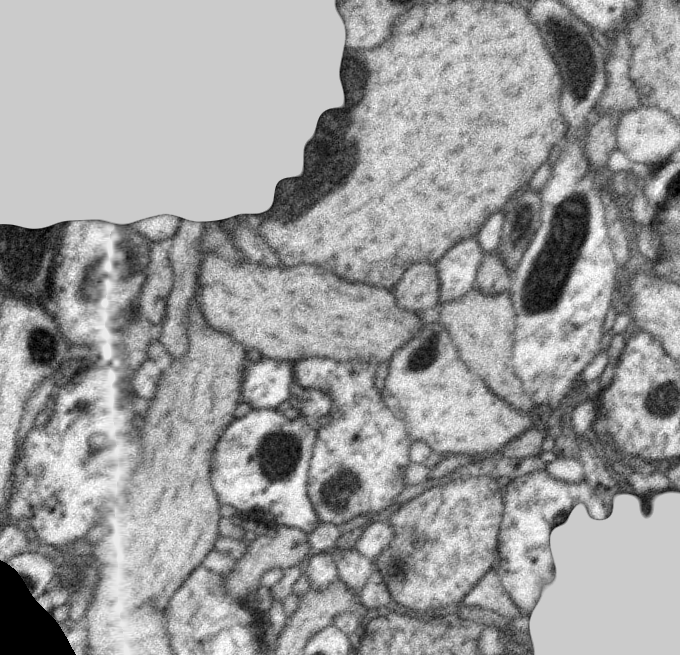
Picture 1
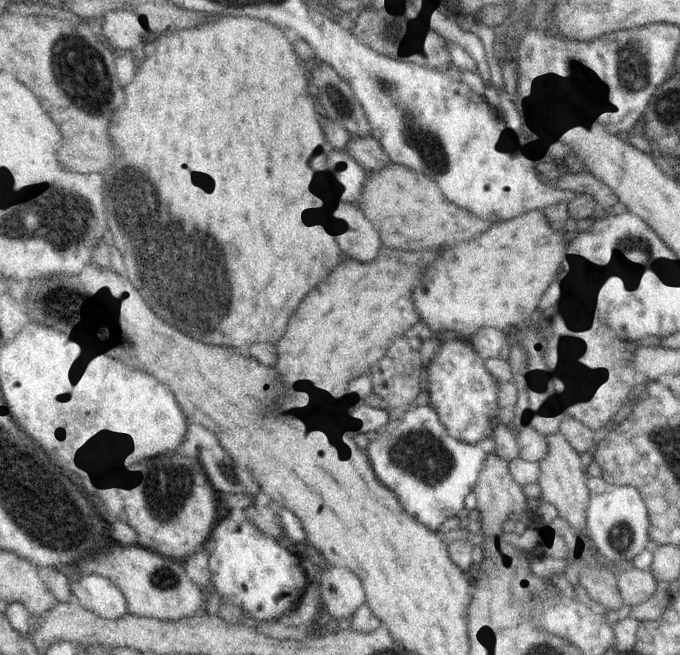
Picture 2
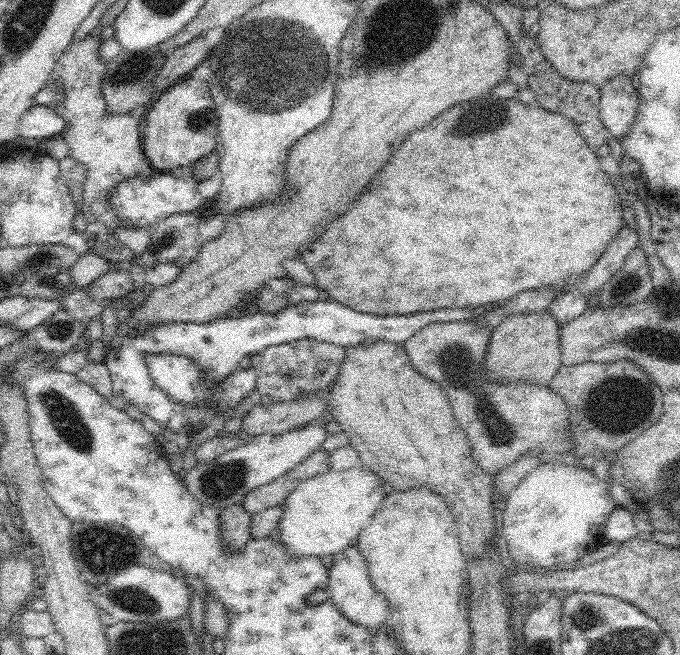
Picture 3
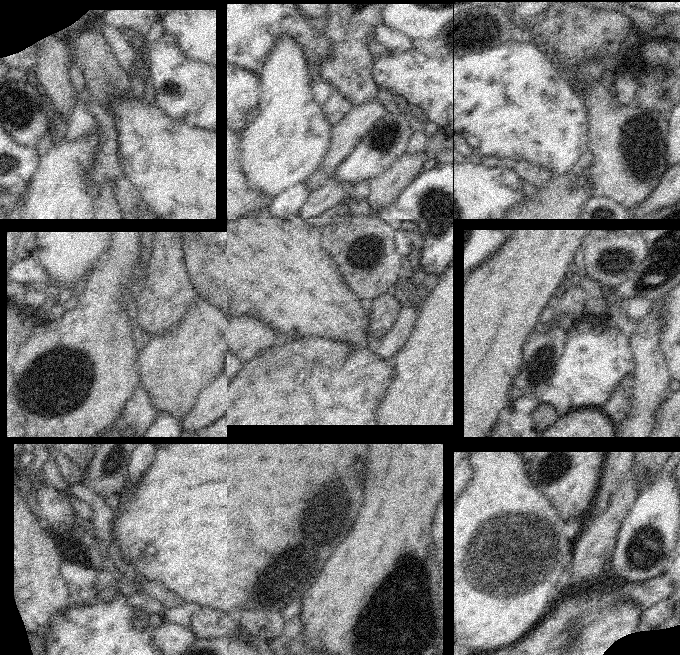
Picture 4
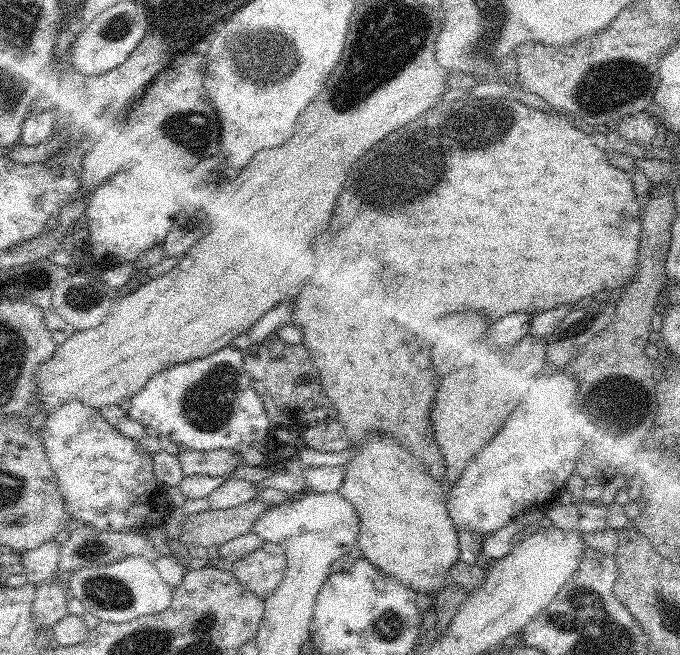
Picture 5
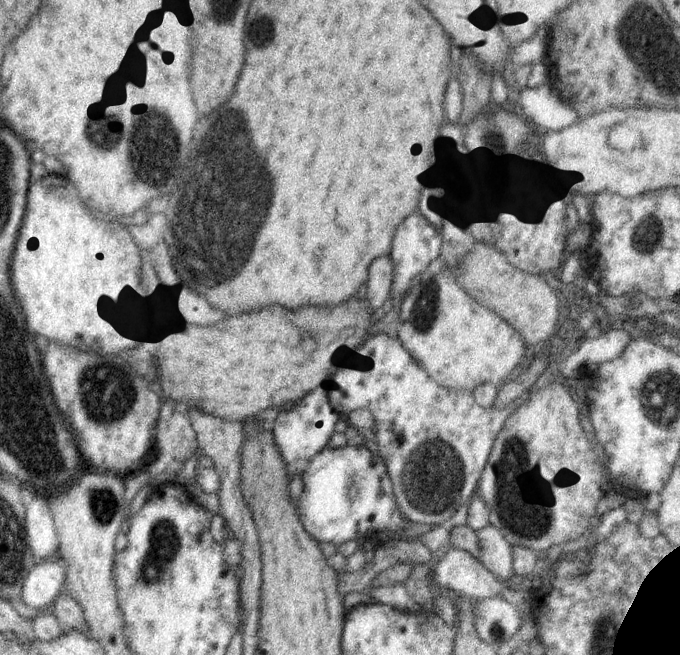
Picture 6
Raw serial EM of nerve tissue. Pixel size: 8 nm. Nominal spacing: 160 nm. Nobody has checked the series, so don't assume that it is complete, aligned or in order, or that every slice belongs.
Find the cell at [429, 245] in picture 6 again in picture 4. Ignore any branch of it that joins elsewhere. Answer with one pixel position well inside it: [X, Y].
[164, 430]

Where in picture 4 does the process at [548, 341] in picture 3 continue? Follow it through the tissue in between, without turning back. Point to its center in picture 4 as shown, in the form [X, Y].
[174, 366]

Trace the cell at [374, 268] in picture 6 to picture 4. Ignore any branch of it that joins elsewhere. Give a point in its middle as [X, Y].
[218, 397]

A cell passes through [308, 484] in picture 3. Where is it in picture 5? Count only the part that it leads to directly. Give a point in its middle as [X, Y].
[314, 530]

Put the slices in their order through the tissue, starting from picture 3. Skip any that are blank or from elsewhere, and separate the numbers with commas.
3, 4, 5, 2, 1, 6

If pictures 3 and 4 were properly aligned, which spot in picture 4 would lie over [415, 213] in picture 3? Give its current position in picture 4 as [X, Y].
[308, 469]

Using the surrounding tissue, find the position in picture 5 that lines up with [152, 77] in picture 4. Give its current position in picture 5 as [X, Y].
[405, 643]

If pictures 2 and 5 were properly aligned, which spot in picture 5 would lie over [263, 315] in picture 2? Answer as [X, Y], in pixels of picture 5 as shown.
[352, 247]

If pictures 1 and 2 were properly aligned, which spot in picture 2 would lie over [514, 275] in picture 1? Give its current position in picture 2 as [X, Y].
[400, 159]

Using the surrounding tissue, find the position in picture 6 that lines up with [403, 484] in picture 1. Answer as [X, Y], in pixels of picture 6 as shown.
[480, 437]

